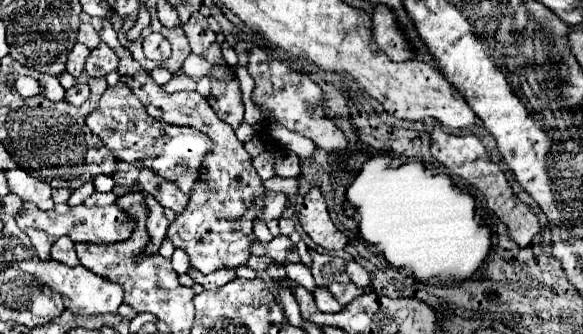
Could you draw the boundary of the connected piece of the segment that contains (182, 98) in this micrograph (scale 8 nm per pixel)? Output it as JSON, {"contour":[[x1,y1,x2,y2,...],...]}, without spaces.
{"contour":[[92,17,90,23,98,31,100,39,108,43,120,57,120,65,118,65,120,81,132,87,132,93,142,101,148,115,170,125,194,127,204,135,208,135,212,141,212,149,204,157,200,177,188,197,188,207,184,209,184,213,178,213,176,219,168,225,166,239,170,239,174,247,184,249,188,253,190,265,202,273,212,273,220,267,246,265,248,257,252,255,250,247,256,241,256,235,252,231,252,221,280,219,286,205,286,195,272,193,262,187,262,181,252,165,252,159,246,153,244,145,236,139,234,129,216,117,212,107,208,107,208,101,198,91,178,91,178,95,168,95,150,77,150,73,144,71,140,63,132,59,130,51,120,45,116,31,112,29,108,19]]}

